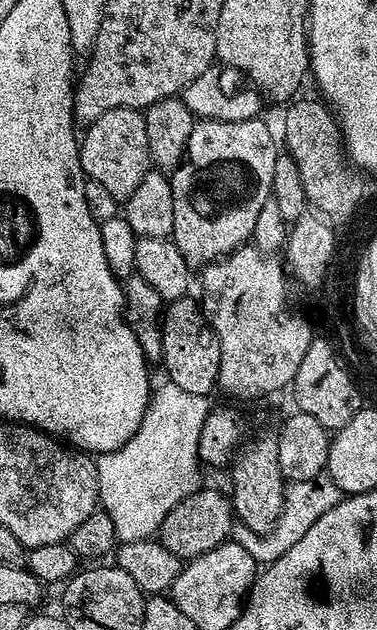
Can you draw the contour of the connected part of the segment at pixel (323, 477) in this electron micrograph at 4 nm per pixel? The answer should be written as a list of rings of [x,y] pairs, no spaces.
[[[325,473],[311,477],[311,481],[289,483],[285,488],[283,509],[279,513],[277,523],[269,532],[265,535],[256,535],[251,529],[237,525],[231,532],[232,542],[243,545],[243,549],[251,553],[258,565],[274,563],[276,559],[283,557],[283,553],[287,553],[287,549],[291,549],[291,545],[303,541],[303,533],[307,533],[307,529],[311,529],[311,525],[315,525],[315,521],[319,521],[319,517],[323,517],[327,509],[339,505],[342,497],[343,493],[335,485],[335,481],[331,481]]]

